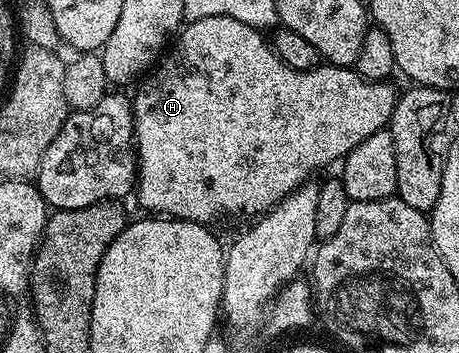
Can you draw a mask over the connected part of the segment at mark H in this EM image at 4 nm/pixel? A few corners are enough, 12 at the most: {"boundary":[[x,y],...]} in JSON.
{"boundary":[[184,24],[133,93],[140,207],[258,218],[390,126],[391,83]]}

